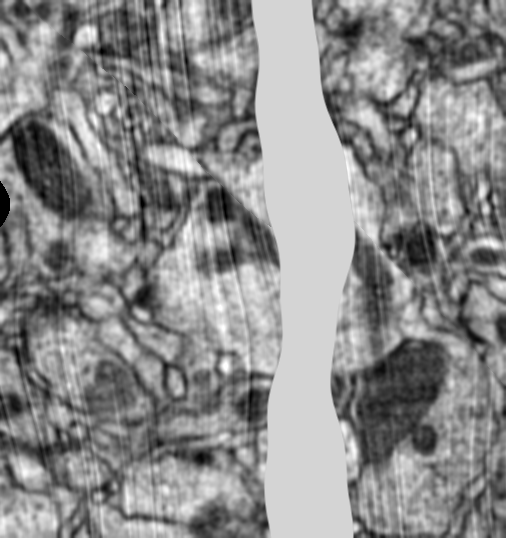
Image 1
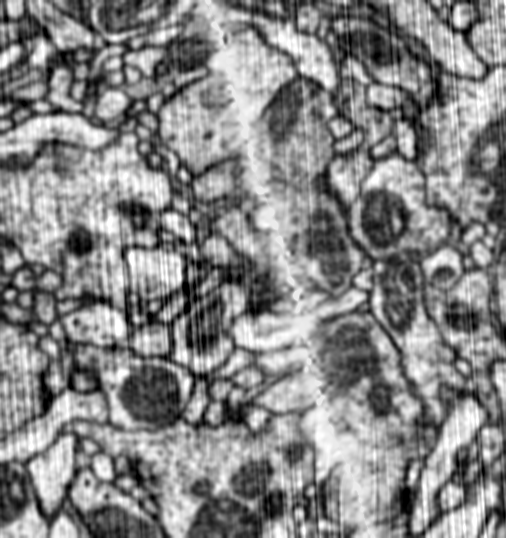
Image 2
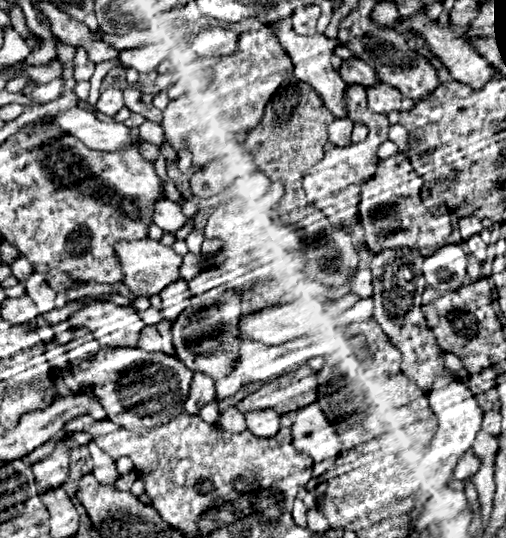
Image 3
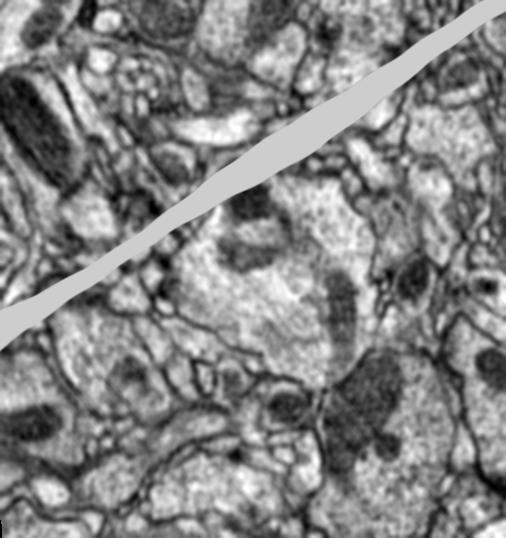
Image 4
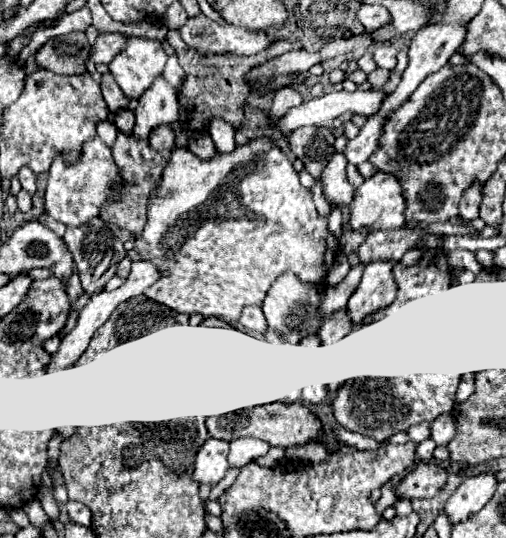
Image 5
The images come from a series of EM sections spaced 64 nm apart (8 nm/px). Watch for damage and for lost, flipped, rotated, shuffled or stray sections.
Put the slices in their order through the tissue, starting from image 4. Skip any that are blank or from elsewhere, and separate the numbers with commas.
4, 1, 5, 3, 2

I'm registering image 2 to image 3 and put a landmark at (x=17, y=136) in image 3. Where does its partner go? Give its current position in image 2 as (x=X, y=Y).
(x=16, y=138)

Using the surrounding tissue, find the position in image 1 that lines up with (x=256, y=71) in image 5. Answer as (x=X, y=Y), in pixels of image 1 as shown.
(x=193, y=84)

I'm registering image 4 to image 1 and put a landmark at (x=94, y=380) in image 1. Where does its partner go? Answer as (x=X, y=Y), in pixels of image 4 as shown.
(x=122, y=382)

